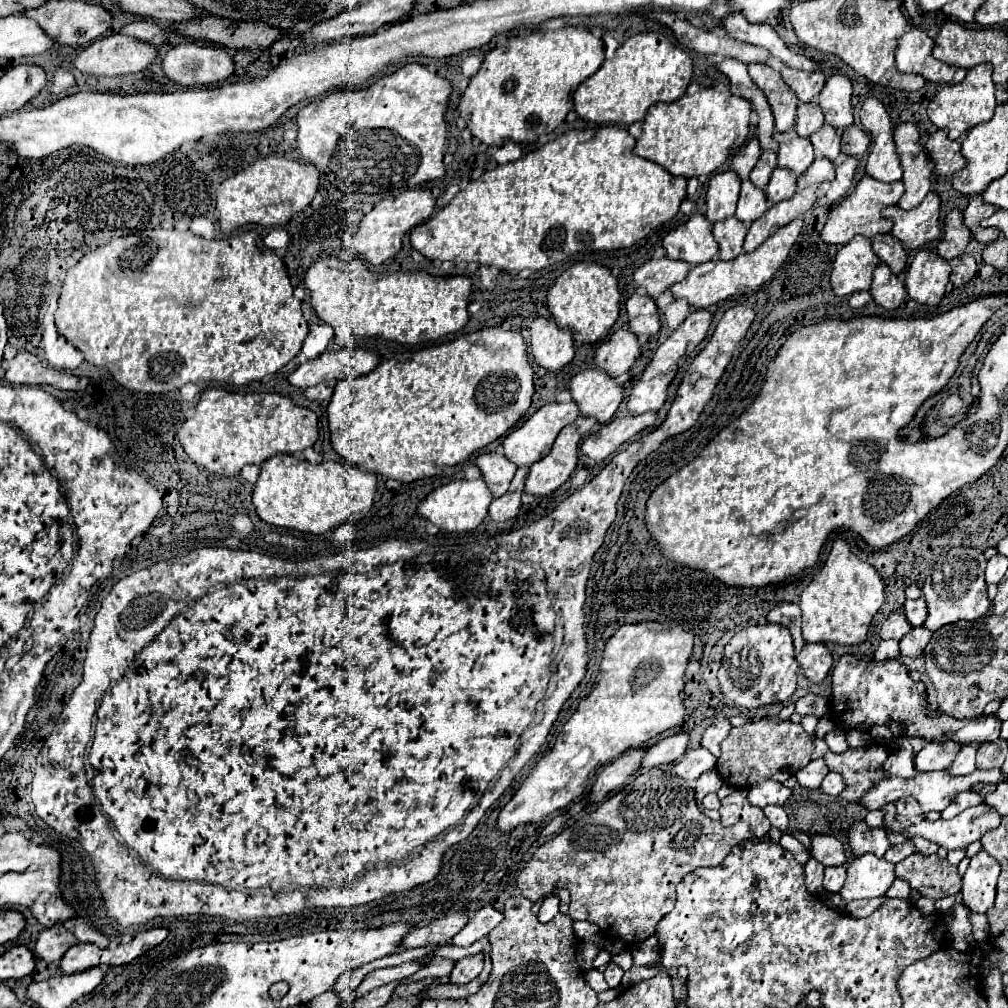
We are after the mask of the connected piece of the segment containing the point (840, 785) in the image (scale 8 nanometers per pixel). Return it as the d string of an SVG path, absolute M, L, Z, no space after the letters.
M829 773L825 779L823 779L823 783L821 783L821 791L823 793L827 793L827 795L839 795L843 789L845 789L847 785L845 785L845 779L839 775L839 773Z

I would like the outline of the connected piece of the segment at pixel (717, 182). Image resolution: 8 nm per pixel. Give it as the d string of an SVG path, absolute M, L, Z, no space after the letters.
M723 171L711 177L707 187L707 213L705 213L711 223L727 219L735 213L739 187L741 181L735 171Z

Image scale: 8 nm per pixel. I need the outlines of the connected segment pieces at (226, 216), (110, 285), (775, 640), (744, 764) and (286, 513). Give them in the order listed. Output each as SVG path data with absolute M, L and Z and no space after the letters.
M285 157L259 159L217 187L219 227L229 235L249 223L263 227L285 225L297 211L303 211L313 201L317 187L319 171L309 163L289 161Z
M147 229L139 235L127 235L127 237L113 239L111 243L85 253L79 259L79 263L67 271L67 277L61 287L59 305L55 311L55 325L57 325L57 331L83 353L87 363L105 367L121 387L125 387L129 391L139 391L139 393L169 393L169 391L183 387L185 383L193 383L193 381L227 381L233 385L247 385L251 381L261 381L265 375L273 375L281 367L285 367L301 351L301 345L307 337L307 321L303 319L303 313L301 313L301 301L293 297L293 287L289 283L285 265L283 265L281 257L277 257L271 249L265 249L261 245L261 237L257 235L257 231L241 231L237 235L237 239L205 241L197 235L193 235L191 231Z
M777 623L749 625L733 635L725 645L725 655L719 669L719 685L727 699L739 707L755 709L769 703L787 701L797 685L799 665L795 661L793 641L787 627Z
M763 717L729 731L721 743L721 759L717 761L717 771L727 785L743 789L751 783L757 783L759 779L775 779L783 783L811 761L811 753L813 739L799 723Z
M275 455L261 463L261 473L253 489L257 515L279 529L299 533L325 533L341 523L359 521L373 505L375 475L353 465L325 461L311 465L295 455Z

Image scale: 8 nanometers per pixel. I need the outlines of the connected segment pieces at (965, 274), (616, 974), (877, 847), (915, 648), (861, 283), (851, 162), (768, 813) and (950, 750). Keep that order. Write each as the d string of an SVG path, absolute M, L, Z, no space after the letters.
M961 255L959 263L951 271L951 283L955 287L961 287L961 285L965 285L965 283L969 283L973 279L975 271L977 271L975 259L971 255Z
M609 963L607 969L605 969L605 981L607 981L607 985L609 985L611 989L613 989L613 987L619 987L621 977L623 977L623 969L617 967L615 963Z
M855 821L847 829L847 845L855 857L861 857L865 853L883 857L889 847L889 839L887 839L883 827L873 829L865 821Z
M915 627L911 629L901 641L899 641L899 651L903 657L919 657L925 651L925 645L931 639L931 631L925 627Z
M855 237L847 245L839 247L833 269L831 287L839 297L853 295L857 291L867 291L871 285L871 273L879 265L877 255L871 249L867 237Z
M847 157L841 165L837 165L837 175L833 181L825 181L819 185L821 193L827 197L829 203L835 203L839 201L841 197L847 195L849 187L851 187L851 181L853 181L853 175L855 175L855 167L857 167L857 159L855 157Z
M767 805L763 811L765 811L765 817L771 821L773 827L777 827L779 831L787 831L789 819L787 819L787 813L783 811L783 807L779 807L779 805Z
M925 743L925 747L915 755L915 769L919 773L943 771L947 769L947 763L951 763L959 747L959 743Z

